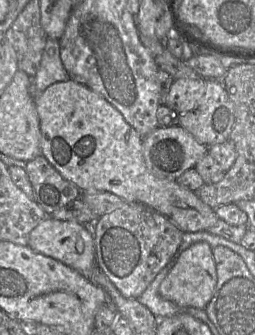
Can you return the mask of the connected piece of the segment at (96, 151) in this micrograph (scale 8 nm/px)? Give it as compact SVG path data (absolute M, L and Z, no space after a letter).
M67 80L53 83L45 90L40 92L38 95L35 95L35 104L40 120L41 155L43 155L48 160L48 162L60 173L60 175L64 179L75 184L82 192L109 192L125 201L125 203L138 203L145 205L153 209L154 211L158 212L162 216L166 217L169 221L171 221L176 227L178 227L178 229L180 229L184 233L207 231L219 220L215 211L211 207L206 205L204 202L202 202L194 192L180 186L176 182L176 180L159 178L153 175L147 169L143 158L143 138L124 120L120 112L118 112L110 103L108 103L98 93L73 80Z

